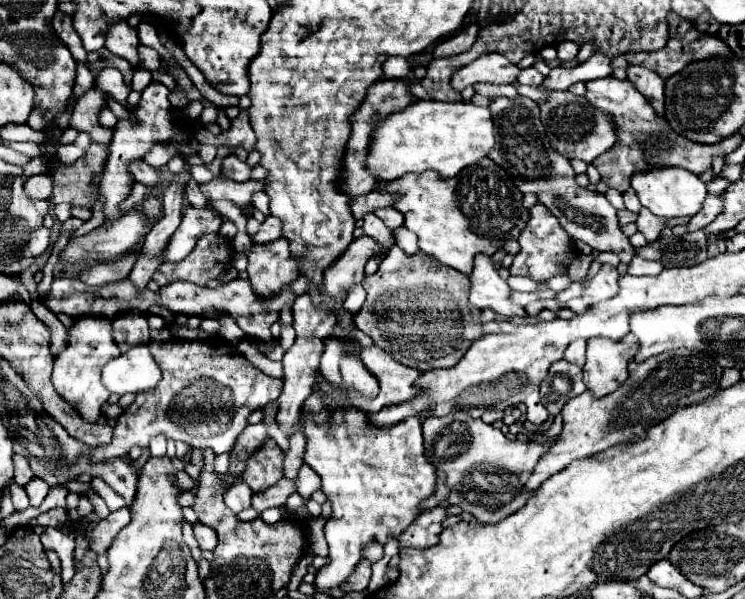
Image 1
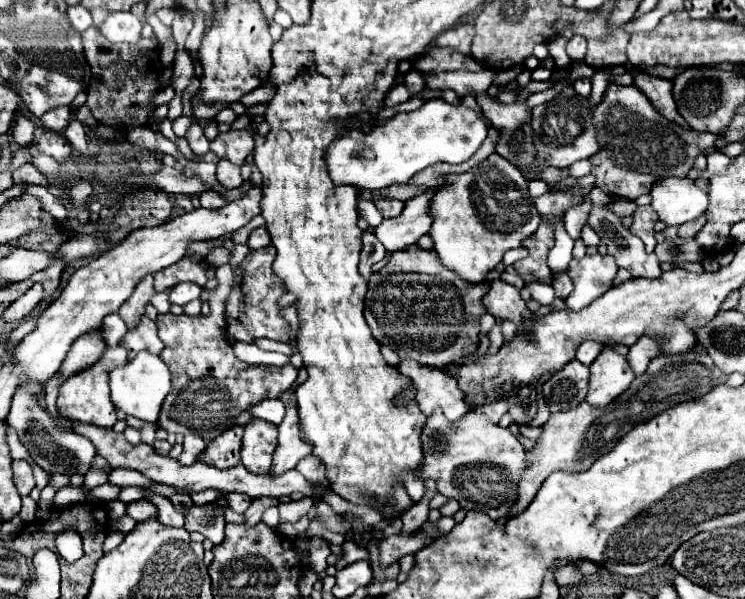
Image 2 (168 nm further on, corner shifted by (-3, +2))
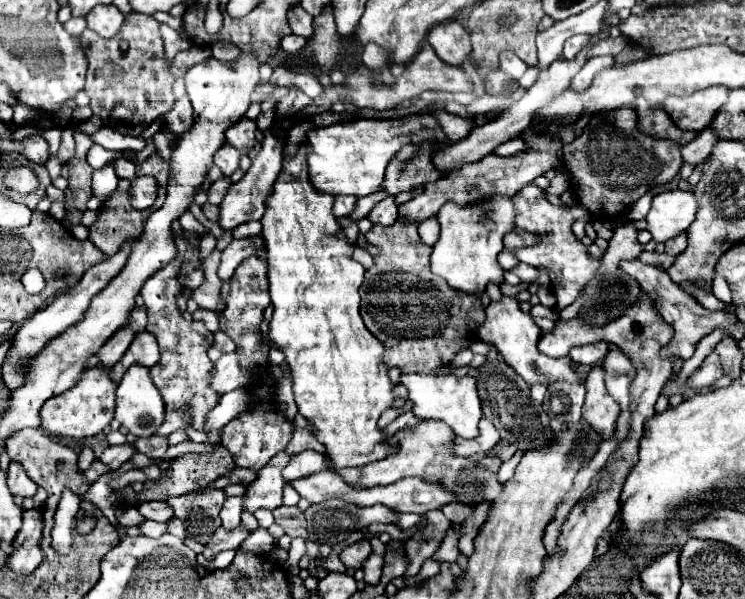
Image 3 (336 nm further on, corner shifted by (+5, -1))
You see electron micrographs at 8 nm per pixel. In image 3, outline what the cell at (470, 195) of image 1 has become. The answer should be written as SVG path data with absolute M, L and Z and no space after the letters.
M492 194L490 198L484 198L480 202L470 202L466 206L456 206L454 202L446 202L442 210L438 212L440 222L440 238L434 244L430 264L432 272L442 276L448 286L468 292L468 294L480 294L488 282L500 284L502 268L496 260L500 250L504 248L504 234L516 228L514 218L514 202L510 196Z

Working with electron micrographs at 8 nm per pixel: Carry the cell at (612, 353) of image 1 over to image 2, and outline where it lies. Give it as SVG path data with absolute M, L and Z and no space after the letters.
M608 345L596 363L590 365L590 391L586 401L592 407L606 407L622 395L634 379L634 373L626 361L626 357L618 355L612 345Z

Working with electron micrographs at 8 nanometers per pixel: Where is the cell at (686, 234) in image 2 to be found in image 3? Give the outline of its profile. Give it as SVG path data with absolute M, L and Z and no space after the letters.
M682 232L676 238L670 238L666 242L666 252L672 256L678 256L680 252L684 252L684 248L686 248L686 232Z

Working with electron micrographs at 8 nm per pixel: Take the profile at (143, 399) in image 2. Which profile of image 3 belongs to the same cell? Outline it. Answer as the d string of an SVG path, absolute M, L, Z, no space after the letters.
M134 364L126 370L124 378L120 380L116 388L116 420L122 424L122 428L132 436L152 436L160 424L164 422L164 402L160 398L160 392L156 390L150 368Z

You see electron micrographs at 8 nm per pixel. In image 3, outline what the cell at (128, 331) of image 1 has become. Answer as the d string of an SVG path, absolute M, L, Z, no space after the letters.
M138 332L132 346L126 350L126 354L120 358L120 362L116 362L116 366L112 366L112 380L118 384L120 378L124 376L124 372L128 370L128 366L132 366L132 362L140 362L142 366L154 366L160 358L160 348L156 338L150 332Z

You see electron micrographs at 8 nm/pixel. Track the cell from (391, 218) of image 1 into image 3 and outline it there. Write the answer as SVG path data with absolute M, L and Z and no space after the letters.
M392 196L384 198L382 202L378 202L378 206L372 208L372 212L368 214L368 220L372 224L384 224L384 226L390 226L396 222L396 202Z

